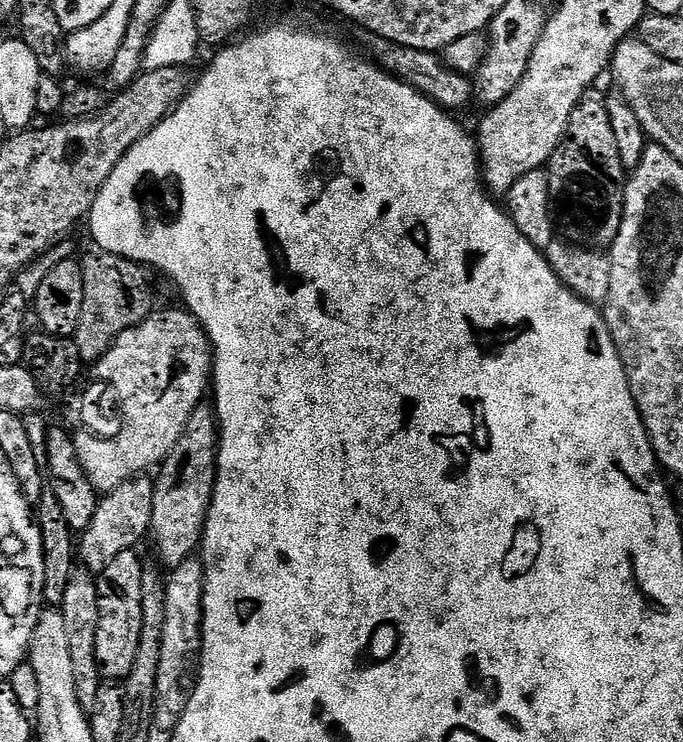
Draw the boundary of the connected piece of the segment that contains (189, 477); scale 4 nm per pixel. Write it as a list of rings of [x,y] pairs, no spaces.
[[[201,402],[190,414],[185,432],[173,452],[163,460],[160,477],[154,480],[154,506],[150,535],[156,543],[160,560],[169,566],[186,562],[201,547],[208,507],[216,485],[216,453],[218,451],[218,421],[213,405]]]

